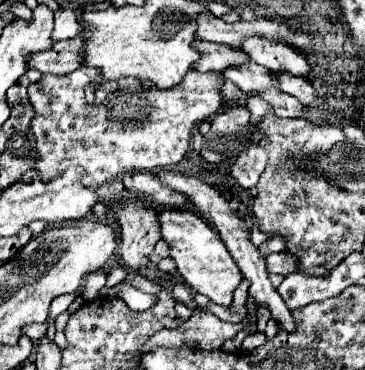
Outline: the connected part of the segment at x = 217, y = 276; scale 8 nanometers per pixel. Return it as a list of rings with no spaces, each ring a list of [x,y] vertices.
[[[184,209],[162,211],[158,215],[158,221],[162,225],[162,239],[170,243],[170,255],[176,261],[182,279],[196,293],[210,297],[216,305],[230,307],[234,301],[234,291],[242,283],[242,275],[232,255],[228,255],[228,249],[224,247],[218,231],[210,227],[204,219],[200,219],[196,213]]]

